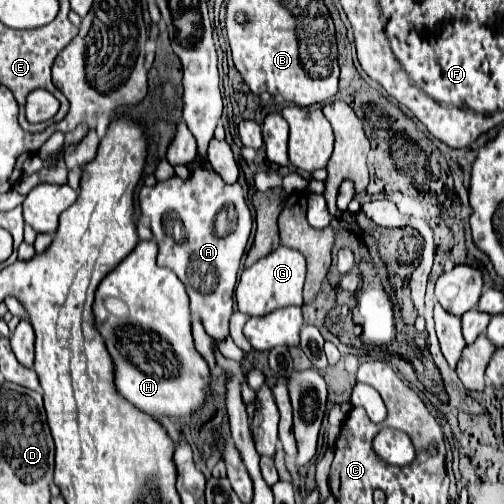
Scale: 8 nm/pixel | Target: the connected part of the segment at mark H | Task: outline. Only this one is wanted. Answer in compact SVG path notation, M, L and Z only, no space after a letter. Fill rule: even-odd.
M142 240L134 252L102 280L94 300L94 316L116 364L118 392L146 414L188 418L198 414L212 396L212 374L194 346L186 288L172 270L156 266L156 256L156 242ZM140 284L148 290L146 298ZM106 298L122 300L128 308L128 318L110 314L104 306Z

